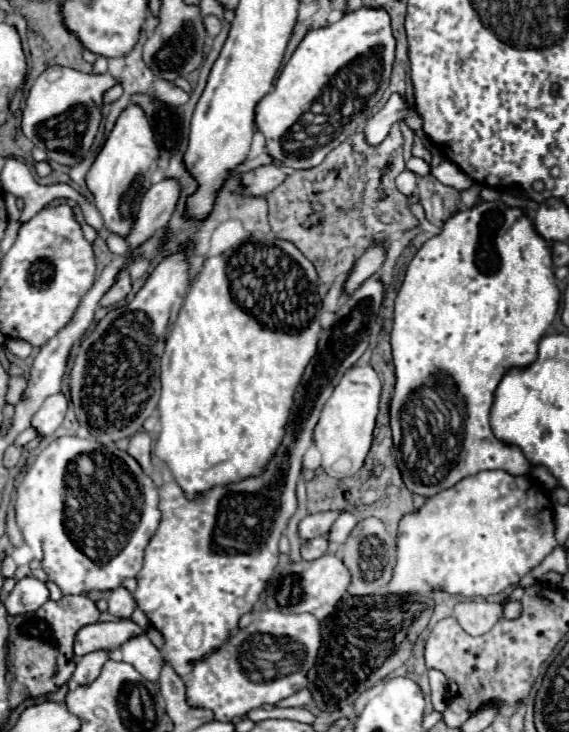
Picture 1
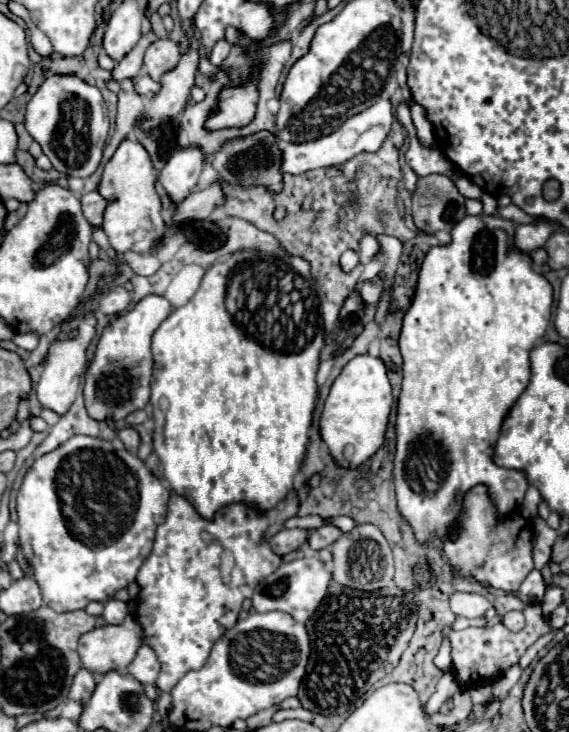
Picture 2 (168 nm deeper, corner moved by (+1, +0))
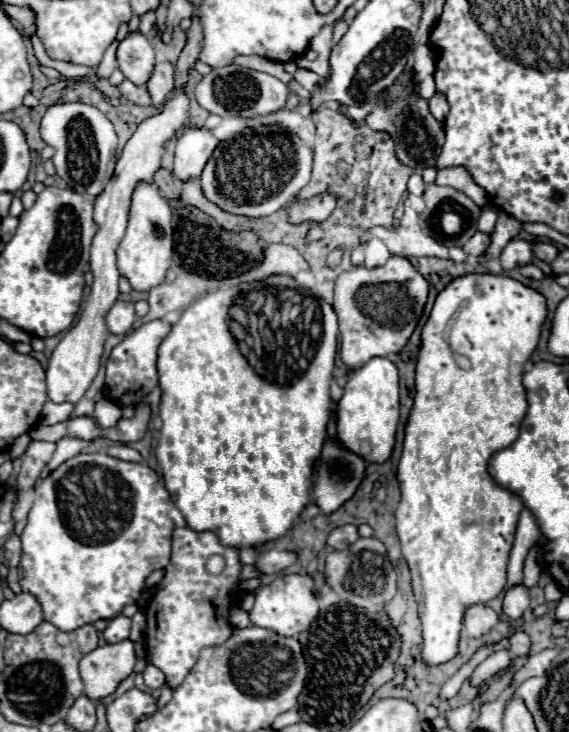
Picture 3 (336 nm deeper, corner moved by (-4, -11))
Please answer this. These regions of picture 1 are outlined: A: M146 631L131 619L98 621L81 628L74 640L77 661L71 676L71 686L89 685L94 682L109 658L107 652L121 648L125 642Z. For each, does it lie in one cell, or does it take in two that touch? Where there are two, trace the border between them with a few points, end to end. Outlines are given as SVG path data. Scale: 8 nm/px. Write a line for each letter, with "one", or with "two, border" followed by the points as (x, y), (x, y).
A: two, border (107, 651), (95, 650), (77, 658)

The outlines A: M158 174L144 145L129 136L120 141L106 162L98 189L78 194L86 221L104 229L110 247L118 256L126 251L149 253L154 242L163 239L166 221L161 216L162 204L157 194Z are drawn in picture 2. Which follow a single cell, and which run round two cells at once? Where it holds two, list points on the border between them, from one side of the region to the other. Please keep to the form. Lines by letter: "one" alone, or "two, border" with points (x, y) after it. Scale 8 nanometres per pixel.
A: two, border (96, 191), (106, 201), (101, 225)

